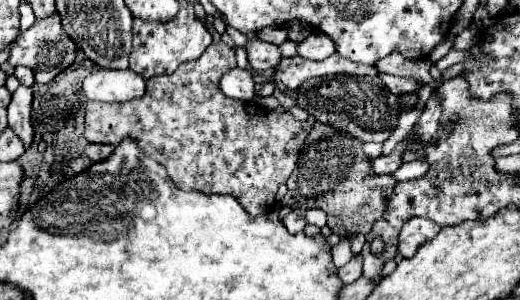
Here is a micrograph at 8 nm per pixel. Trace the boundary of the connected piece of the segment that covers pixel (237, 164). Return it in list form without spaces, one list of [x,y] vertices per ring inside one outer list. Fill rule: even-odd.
[[[225,42],[211,44],[201,58],[185,62],[175,74],[155,76],[147,80],[145,96],[129,102],[87,102],[85,104],[85,130],[83,136],[97,144],[119,144],[123,136],[133,136],[141,150],[163,164],[169,178],[183,190],[199,190],[203,194],[233,194],[239,204],[251,216],[271,212],[275,206],[275,194],[279,184],[291,176],[303,142],[313,126],[313,118],[307,122],[295,120],[289,112],[277,114],[251,102],[235,102],[219,90],[219,78],[223,72],[235,68],[235,52]]]

